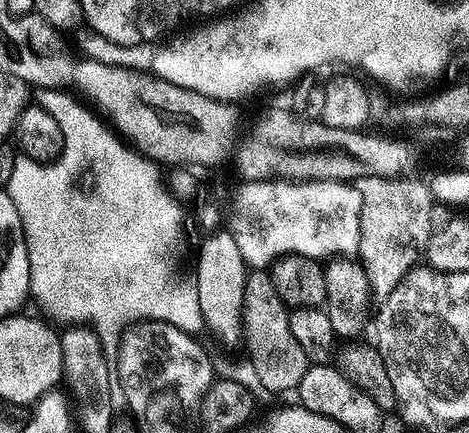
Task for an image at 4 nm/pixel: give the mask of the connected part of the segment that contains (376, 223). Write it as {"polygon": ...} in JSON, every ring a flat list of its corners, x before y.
{"polygon":[[398,177,358,178,355,191,361,196,358,261,367,274,371,293,386,296,414,268,416,253,427,248,430,240,429,206,433,199,426,181,399,182]]}

